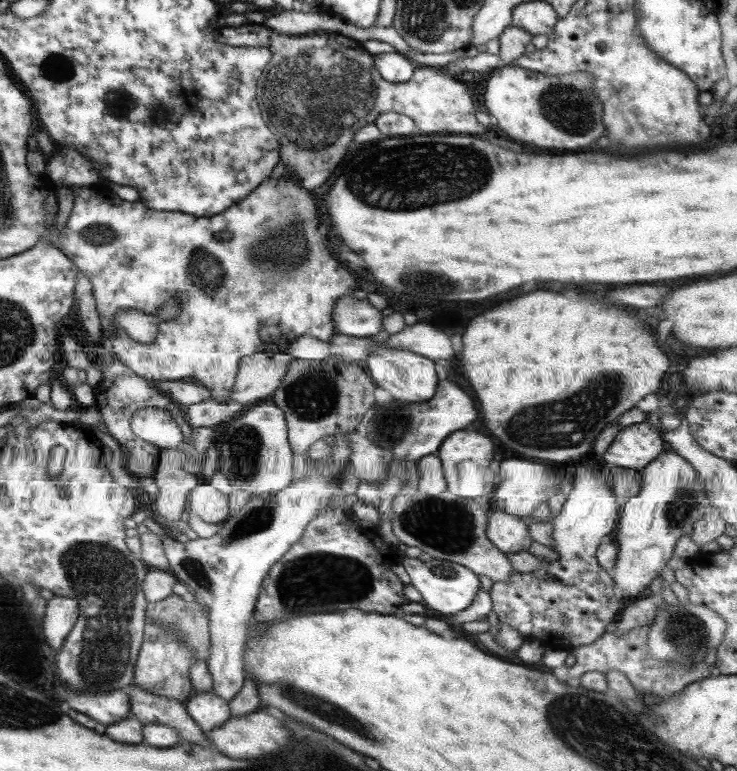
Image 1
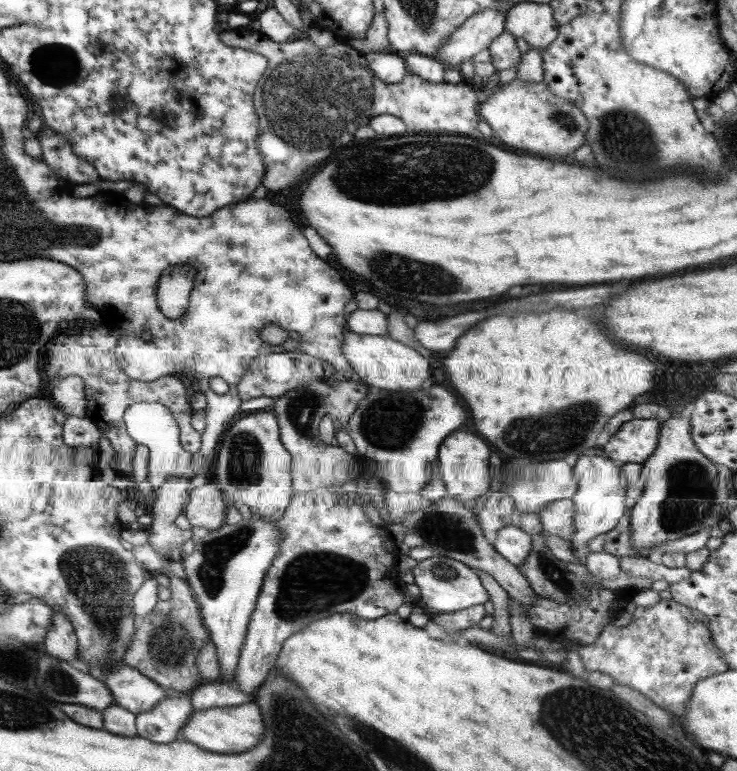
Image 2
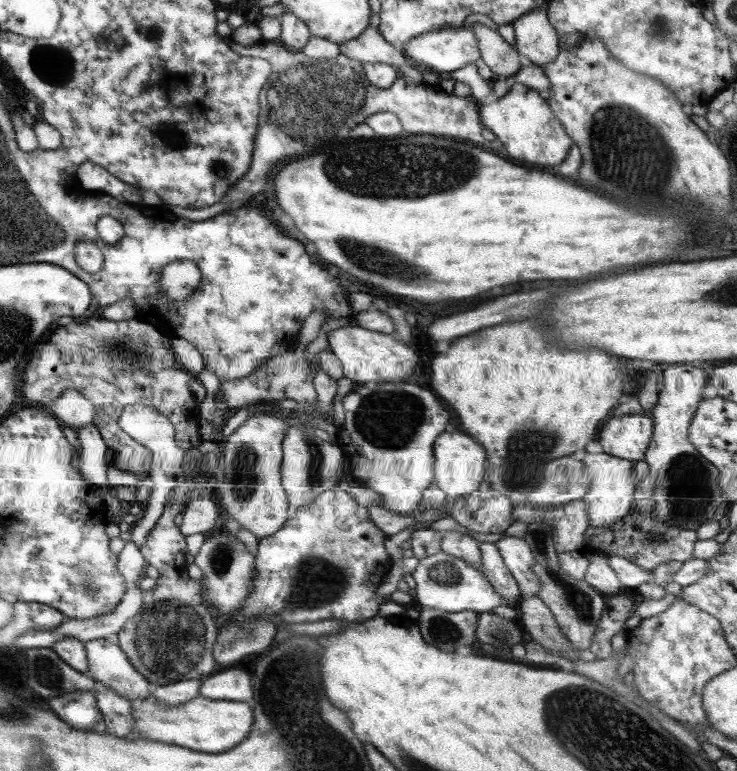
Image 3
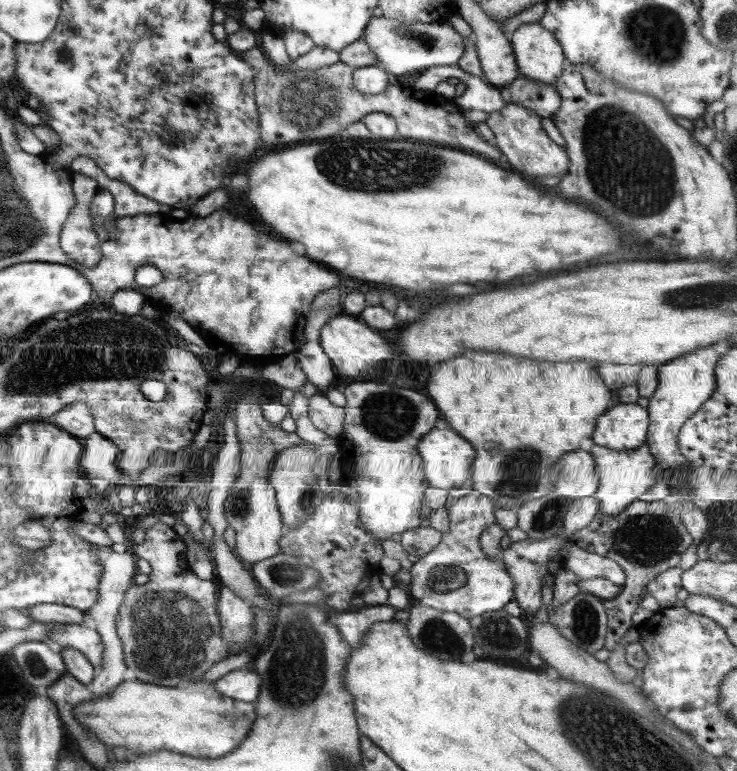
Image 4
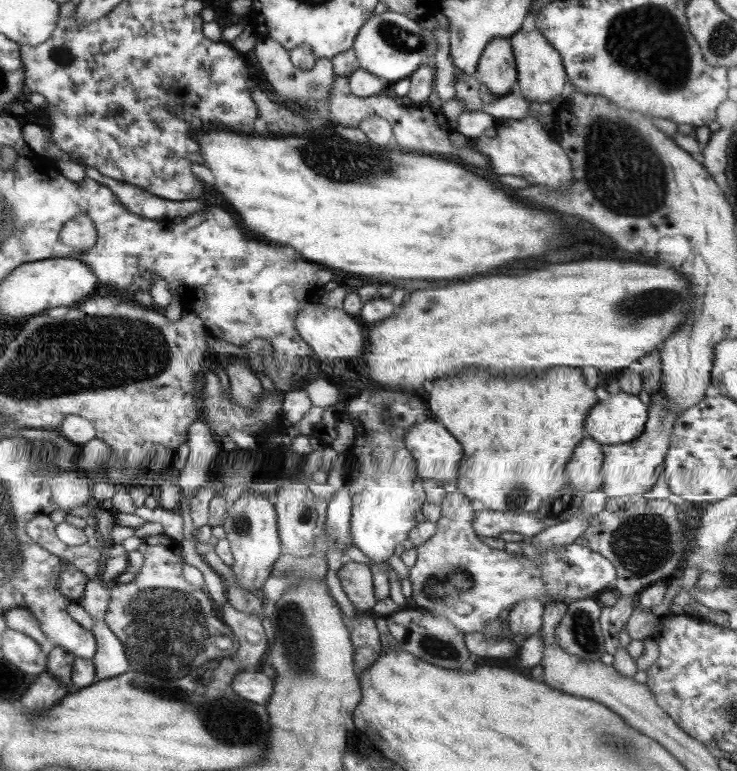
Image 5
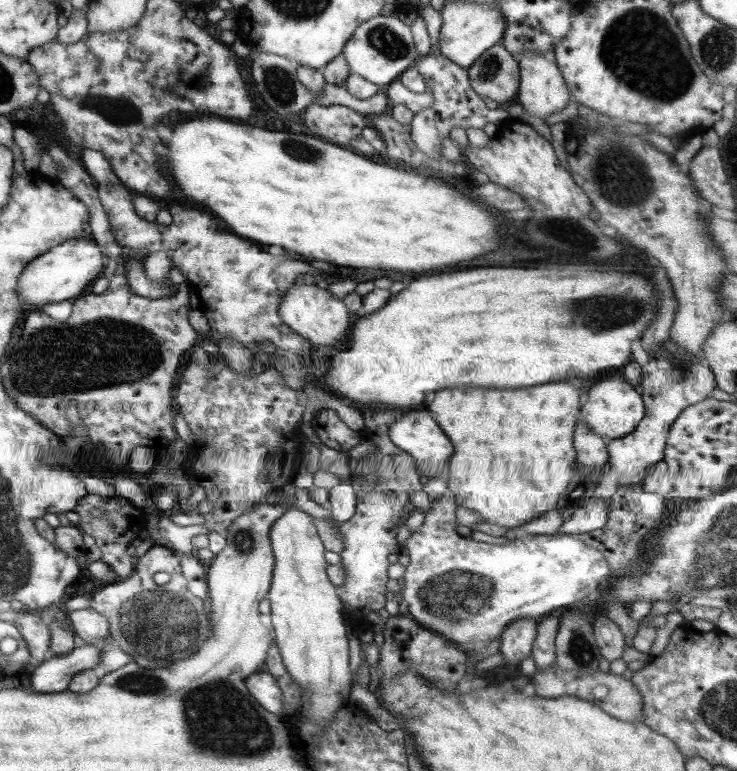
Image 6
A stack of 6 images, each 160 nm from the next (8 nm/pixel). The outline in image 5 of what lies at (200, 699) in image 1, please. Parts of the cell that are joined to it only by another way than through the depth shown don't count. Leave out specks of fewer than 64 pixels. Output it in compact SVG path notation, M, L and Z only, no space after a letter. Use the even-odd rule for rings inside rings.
M255 668L237 673L232 681L233 691L256 704L268 704L273 693L274 680L266 669Z

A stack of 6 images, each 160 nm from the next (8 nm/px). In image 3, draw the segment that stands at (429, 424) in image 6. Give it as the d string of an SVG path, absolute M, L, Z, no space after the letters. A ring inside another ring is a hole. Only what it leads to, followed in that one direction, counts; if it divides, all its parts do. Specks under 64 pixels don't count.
M441 432L433 444L434 453L434 485L446 494L446 502L453 504L460 496L476 492L486 478L487 458L483 446L471 436L460 432Z

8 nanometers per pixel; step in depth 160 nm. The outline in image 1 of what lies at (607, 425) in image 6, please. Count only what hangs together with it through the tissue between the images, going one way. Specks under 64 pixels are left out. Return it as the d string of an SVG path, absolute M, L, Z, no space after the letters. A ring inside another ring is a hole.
M648 421L638 424L631 424L623 428L612 441L608 450L600 458L600 462L606 468L620 466L620 468L642 470L648 463L656 458L666 446L665 440L660 434L660 430L653 427Z

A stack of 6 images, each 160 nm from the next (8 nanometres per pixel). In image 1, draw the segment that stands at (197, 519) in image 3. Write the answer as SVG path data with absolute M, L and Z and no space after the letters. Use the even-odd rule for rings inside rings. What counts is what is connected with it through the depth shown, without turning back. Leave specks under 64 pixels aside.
M198 484L187 499L188 511L204 522L221 526L228 516L226 496L214 490L210 484Z

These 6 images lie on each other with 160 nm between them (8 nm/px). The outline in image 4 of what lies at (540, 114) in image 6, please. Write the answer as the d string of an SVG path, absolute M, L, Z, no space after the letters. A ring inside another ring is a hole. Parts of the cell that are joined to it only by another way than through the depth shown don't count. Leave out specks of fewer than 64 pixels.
M539 22L513 27L511 46L519 75L530 81L552 85L562 76L567 58L563 49Z

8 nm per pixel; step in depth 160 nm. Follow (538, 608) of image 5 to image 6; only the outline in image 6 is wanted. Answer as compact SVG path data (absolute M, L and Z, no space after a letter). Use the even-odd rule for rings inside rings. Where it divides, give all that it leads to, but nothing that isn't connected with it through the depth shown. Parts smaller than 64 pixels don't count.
M520 619L501 634L499 652L504 657L504 666L514 666L531 656L537 635L539 620Z

